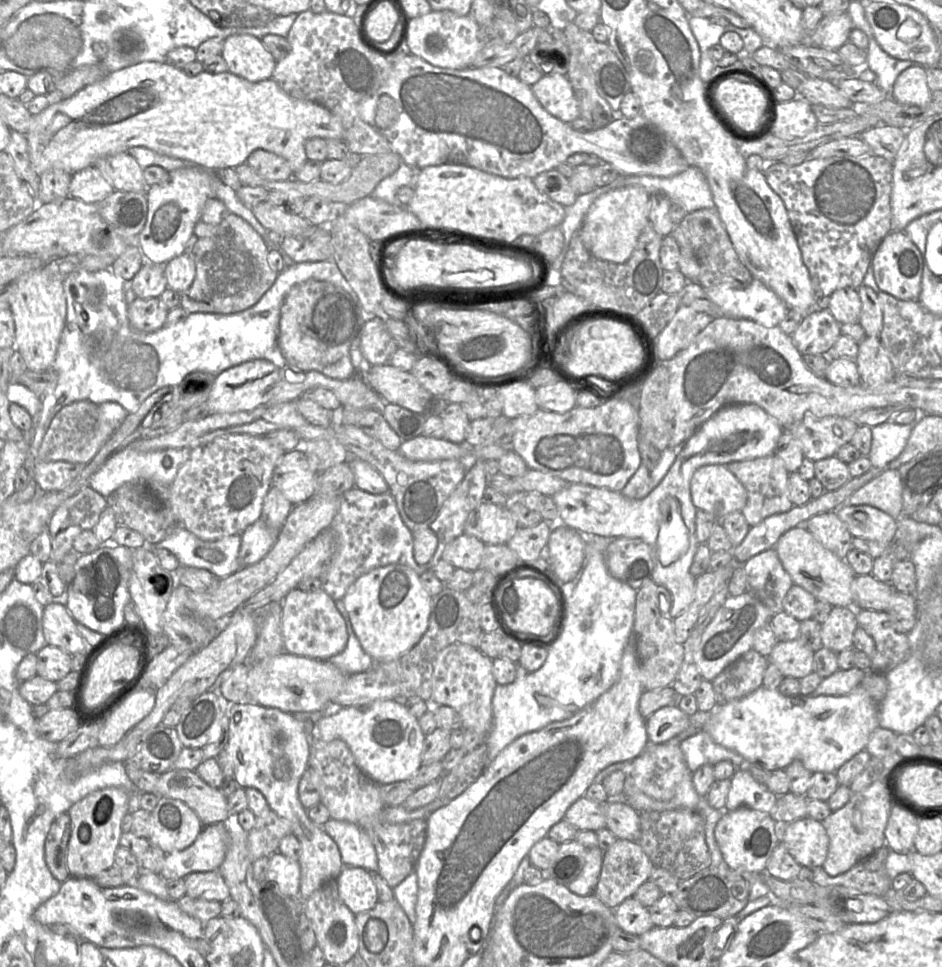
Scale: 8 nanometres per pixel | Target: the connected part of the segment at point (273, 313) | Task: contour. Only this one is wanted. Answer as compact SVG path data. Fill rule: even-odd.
M332 259L300 262L287 266L280 272L275 283L260 300L244 311L233 314L190 313L184 320L174 325L163 326L153 332L141 332L131 326L128 318L129 304L125 300L126 282L116 276L111 269L96 272L80 269L70 273L63 280L67 308L65 326L51 367L57 374L57 386L52 393L41 398L42 405L35 435L31 442L30 456L34 456L36 459L36 452L52 419L60 409L75 401L89 400L97 405L115 401L121 404L128 413L135 413L151 394L161 388L177 385L193 372L218 375L232 366L255 359L270 360L281 368L286 366L277 347L281 308L291 288L309 279L326 281L344 289L349 294L355 294Z

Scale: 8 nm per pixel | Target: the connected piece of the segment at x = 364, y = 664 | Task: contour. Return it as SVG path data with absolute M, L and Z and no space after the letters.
M343 599L335 601L335 604L345 620L348 632L348 642L341 653L332 656L327 661L338 667L347 675L363 673L372 669L375 665L375 661L361 647L361 644L352 627Z

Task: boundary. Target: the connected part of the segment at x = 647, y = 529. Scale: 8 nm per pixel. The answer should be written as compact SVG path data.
M746 403L746 404L731 404L731 405L724 406L721 409L719 409L713 416L711 416L707 421L705 421L696 430L696 432L681 447L678 448L678 454L670 470L668 471L666 476L663 478L663 480L659 483L659 485L655 487L654 490L650 492L645 498L640 500L629 499L625 497L621 492L616 492L606 488L598 488L598 487L585 485L585 484L570 483L564 489L552 495L552 498L559 512L558 523L563 524L572 529L575 529L580 533L584 534L585 536L601 536L601 537L609 537L609 538L620 538L620 537L640 538L645 543L647 543L652 549L653 572L651 575L651 580L653 580L657 585L665 588L670 593L670 597L671 597L671 603L668 603L667 608L665 609L662 606L663 603L661 601L661 611L663 614L674 619L675 617L679 616L680 614L682 614L684 611L688 609L688 607L694 600L694 593L695 593L696 577L690 573L690 567L692 565L699 542L697 541L697 538L696 538L696 524L695 524L696 514L698 509L694 506L692 502L691 490L690 490L691 479L693 477L693 474L698 468L708 464L727 465L735 461L743 461L743 460L750 460L750 459L755 459L760 457L772 456L774 455L774 451L775 451L778 439L780 438L783 432L784 432L784 429L780 425L780 423L756 404Z

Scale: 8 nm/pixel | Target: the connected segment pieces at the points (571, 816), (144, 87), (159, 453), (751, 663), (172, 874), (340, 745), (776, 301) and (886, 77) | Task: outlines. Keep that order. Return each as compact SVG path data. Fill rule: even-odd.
M585 795L567 810L564 819L580 831L597 831L606 828L604 803L587 798Z
M142 62L109 73L70 98L53 103L33 115L25 136L32 167L39 176L52 169L73 175L94 166L103 157L127 152L131 147L145 147L208 171L236 168L246 163L252 152L261 149L284 158L294 174L308 160L305 152L308 139L341 140L343 131L340 119L327 108L290 97L272 78L250 82L229 71L202 71L188 76L168 62Z
M128 444L108 458L93 474L89 485L106 498L123 484L129 482L156 481L166 487L170 487L179 468L189 458L190 452L191 449L189 448L168 448L143 452L130 447L130 444Z
M751 649L712 680L717 705L743 698L762 687L768 658Z
M227 822L204 827L192 845L166 855L159 875L165 881L185 878L194 872L218 870L228 847Z
M312 737L308 766L319 775L320 803L326 806L330 818L355 824L370 836L377 854L379 874L392 889L415 871L426 841L426 819L416 819L402 824L383 821L382 813L387 806L380 797L380 785L358 768L352 752L342 740L325 742Z
M756 279L743 289L736 289L729 285L715 285L705 291L709 299L721 308L725 317L752 320L767 328L778 326L790 311L770 288Z
M875 37L869 38L866 63L868 64L868 67L876 74L875 84L889 95L892 91L897 77L902 71L904 71L908 67L920 65L911 60L899 60L892 57L881 48L881 46L876 41Z

